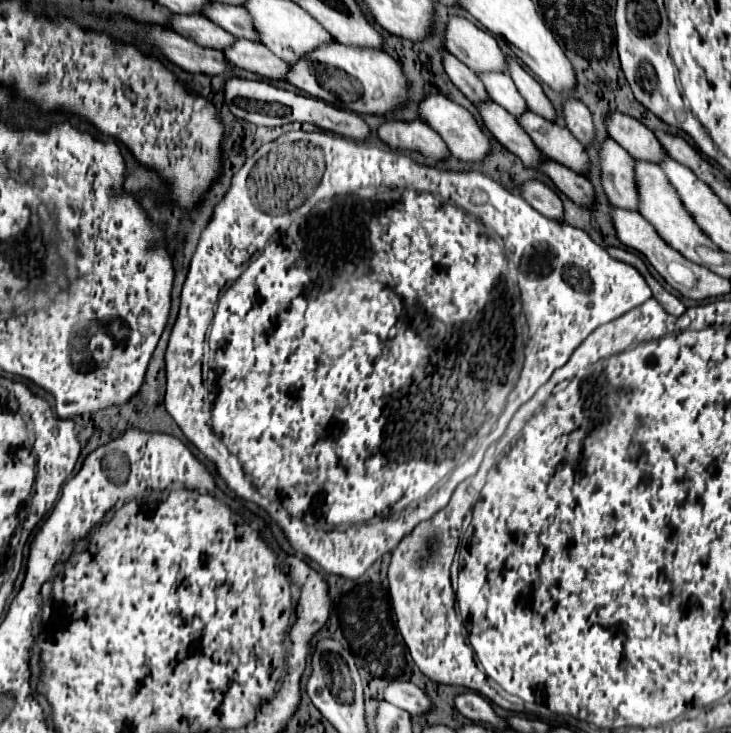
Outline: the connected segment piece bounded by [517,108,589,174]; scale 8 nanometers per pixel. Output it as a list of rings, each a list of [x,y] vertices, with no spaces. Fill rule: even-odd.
[[[529,108],[521,116],[517,116],[517,122],[531,136],[541,154],[545,154],[551,160],[559,160],[559,164],[565,164],[567,168],[583,174],[583,170],[589,164],[589,158],[581,142],[567,128],[545,120]]]

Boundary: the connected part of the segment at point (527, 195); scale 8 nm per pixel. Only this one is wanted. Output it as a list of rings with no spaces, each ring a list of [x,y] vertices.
[[[527,180],[521,186],[521,196],[531,204],[537,212],[547,218],[563,218],[563,206],[559,196],[541,180]]]

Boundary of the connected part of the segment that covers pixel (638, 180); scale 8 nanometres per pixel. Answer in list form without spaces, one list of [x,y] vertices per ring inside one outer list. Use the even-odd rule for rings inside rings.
[[[633,160],[633,168],[635,168],[635,184],[637,184],[637,194],[639,194],[639,206],[637,212],[649,222],[653,224],[653,228],[657,230],[657,234],[669,244],[673,246],[679,254],[683,254],[687,260],[701,264],[699,254],[697,254],[697,246],[709,246],[715,248],[715,244],[699,230],[699,226],[693,222],[693,218],[689,218],[689,214],[685,212],[685,208],[681,206],[681,200],[675,192],[675,188],[669,184],[669,180],[665,178],[663,170],[647,160]]]

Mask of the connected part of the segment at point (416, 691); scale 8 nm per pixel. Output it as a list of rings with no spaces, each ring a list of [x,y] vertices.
[[[391,680],[383,688],[383,698],[395,704],[397,708],[407,710],[411,716],[419,716],[431,708],[431,700],[427,698],[427,694],[413,682],[405,680]]]

